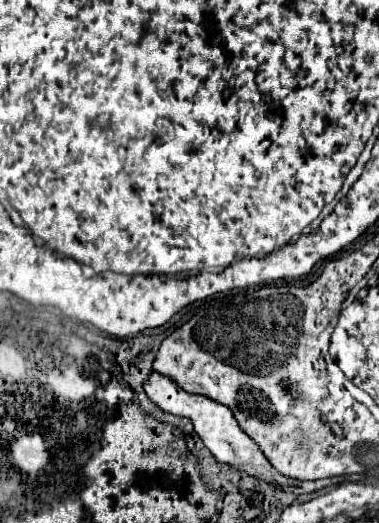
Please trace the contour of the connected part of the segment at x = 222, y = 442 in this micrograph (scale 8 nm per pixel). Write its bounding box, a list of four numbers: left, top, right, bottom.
[145,372,363,494]

